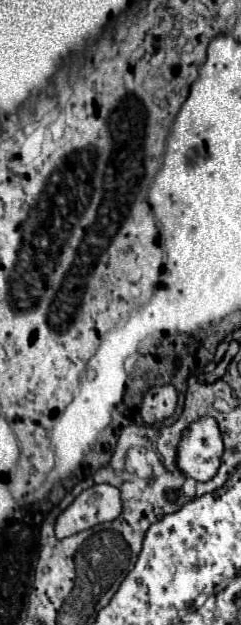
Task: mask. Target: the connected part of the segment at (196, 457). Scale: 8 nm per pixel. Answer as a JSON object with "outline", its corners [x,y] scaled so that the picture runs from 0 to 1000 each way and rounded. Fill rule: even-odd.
{"outline":[[[892,670],[809,674],[751,699],[734,715],[734,747],[809,770],[867,770],[917,741],[925,706]]]}

